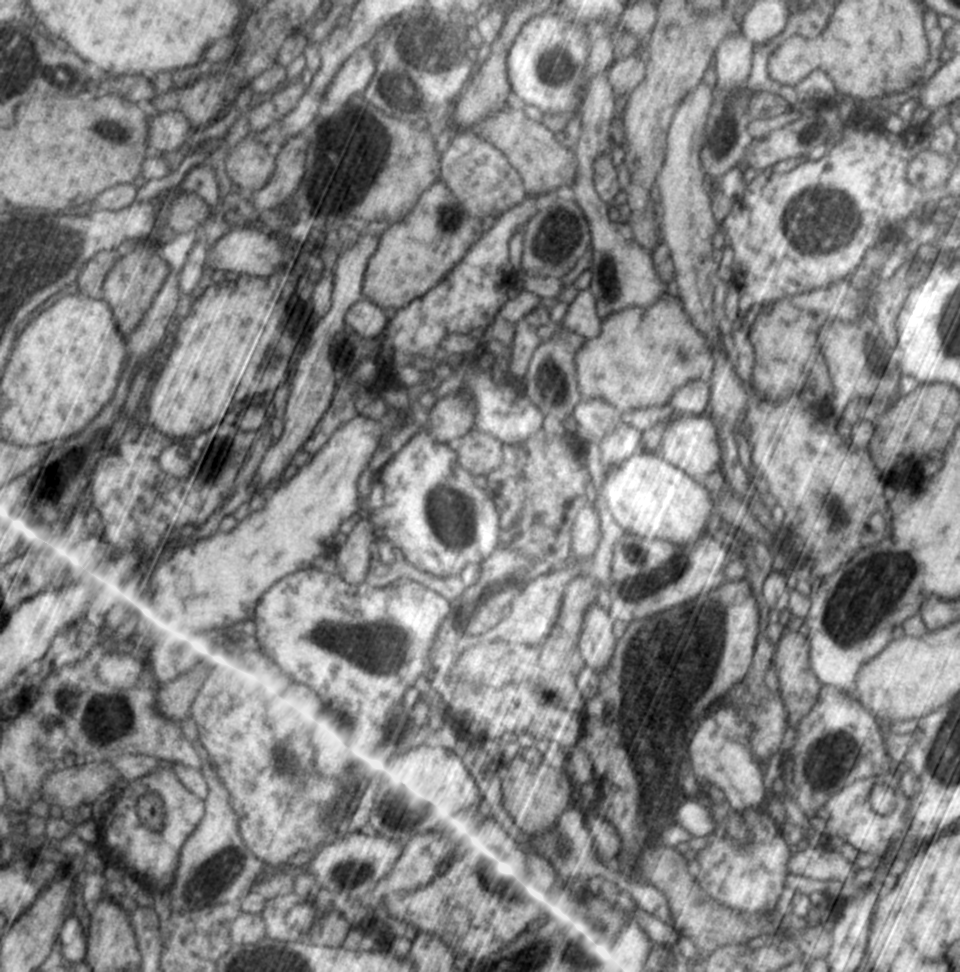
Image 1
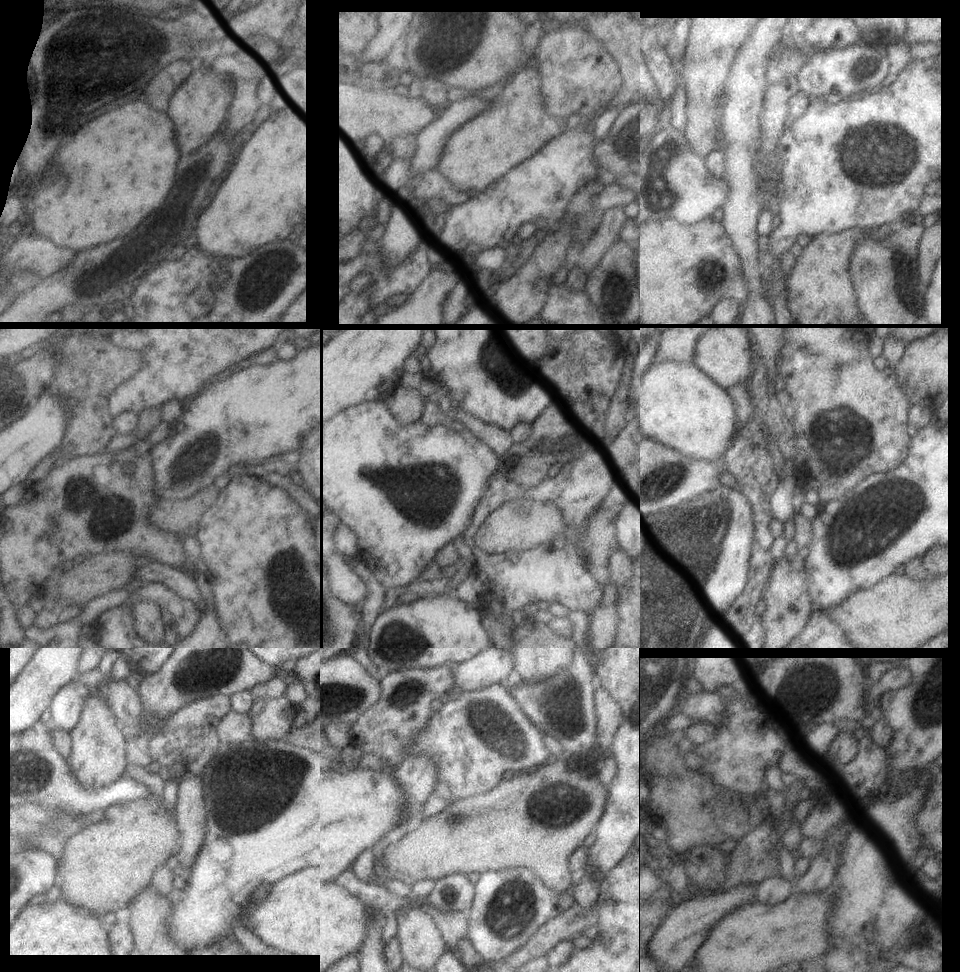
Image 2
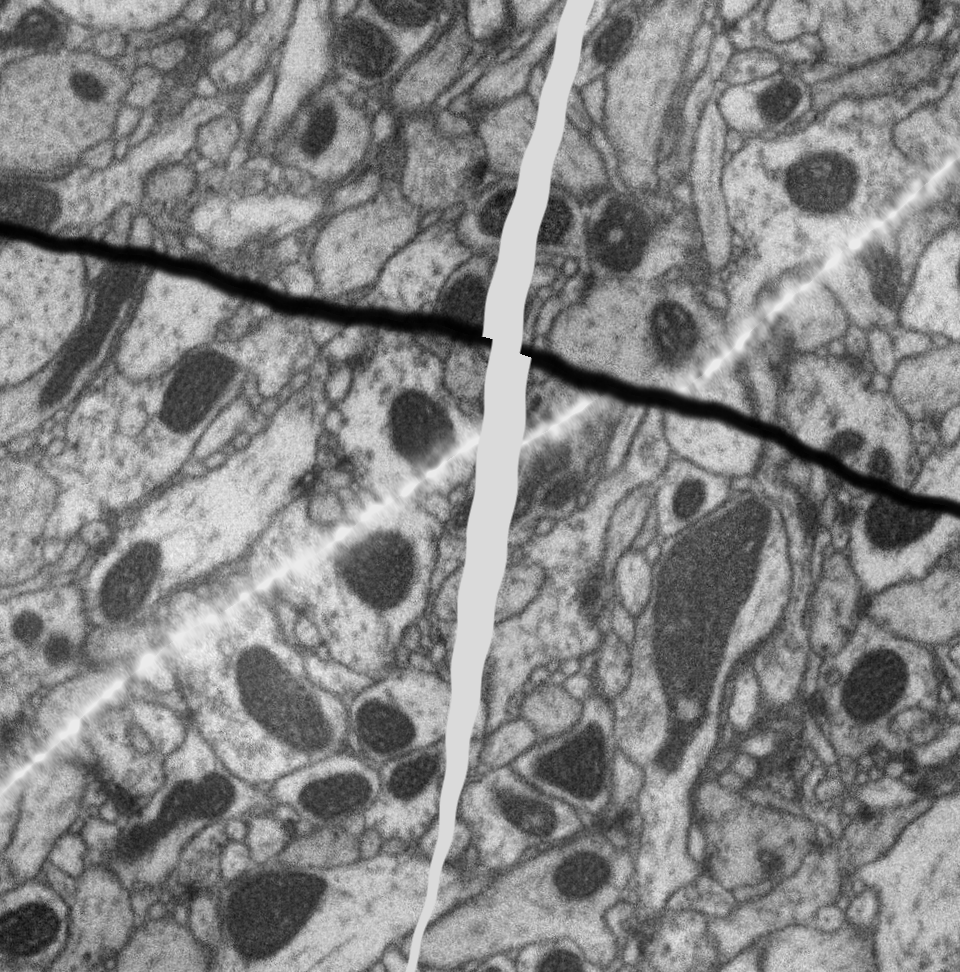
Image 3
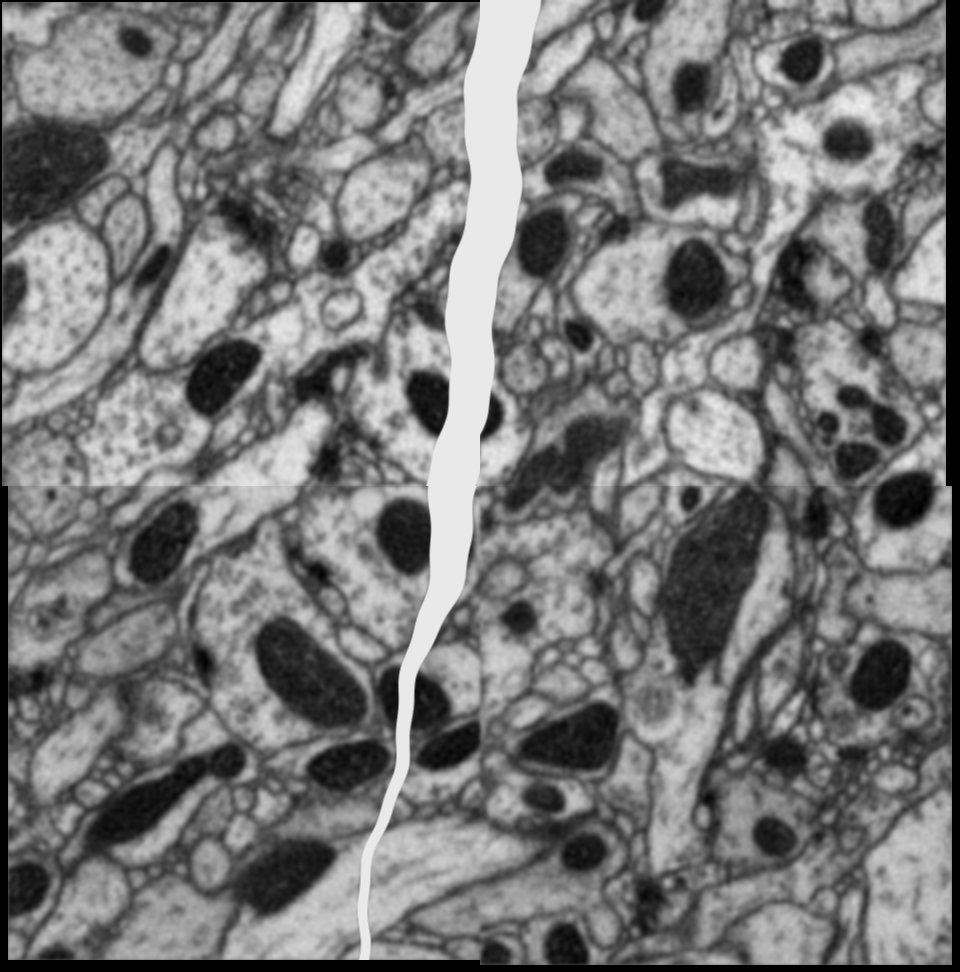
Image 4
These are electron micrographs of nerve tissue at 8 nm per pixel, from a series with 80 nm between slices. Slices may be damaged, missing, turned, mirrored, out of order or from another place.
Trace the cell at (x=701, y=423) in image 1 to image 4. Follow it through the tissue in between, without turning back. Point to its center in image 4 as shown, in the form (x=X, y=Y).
(x=737, y=364)

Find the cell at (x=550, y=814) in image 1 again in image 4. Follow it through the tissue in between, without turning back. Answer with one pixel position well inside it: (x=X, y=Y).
(x=560, y=682)

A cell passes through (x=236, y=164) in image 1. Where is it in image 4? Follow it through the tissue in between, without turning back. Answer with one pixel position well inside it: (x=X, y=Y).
(x=257, y=95)

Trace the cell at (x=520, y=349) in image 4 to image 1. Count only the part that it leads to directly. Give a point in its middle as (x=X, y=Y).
(x=480, y=454)

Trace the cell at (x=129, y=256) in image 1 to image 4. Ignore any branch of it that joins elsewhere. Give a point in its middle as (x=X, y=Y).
(x=125, y=227)

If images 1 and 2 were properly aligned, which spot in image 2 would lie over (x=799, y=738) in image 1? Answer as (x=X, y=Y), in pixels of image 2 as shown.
(x=773, y=666)

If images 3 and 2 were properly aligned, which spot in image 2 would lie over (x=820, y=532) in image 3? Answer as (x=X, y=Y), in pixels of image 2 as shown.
(x=783, y=532)

